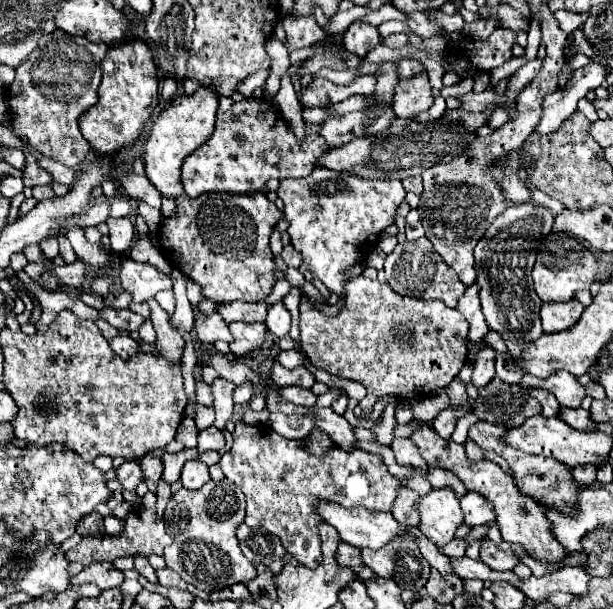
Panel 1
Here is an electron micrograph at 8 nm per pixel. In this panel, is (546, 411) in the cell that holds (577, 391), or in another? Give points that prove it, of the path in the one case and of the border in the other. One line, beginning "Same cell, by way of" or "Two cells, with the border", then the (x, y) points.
Two cells, with the border (527, 388), (540, 387), (543, 389), (547, 389), (549, 393), (555, 395), (557, 401), (560, 403), (560, 406)

